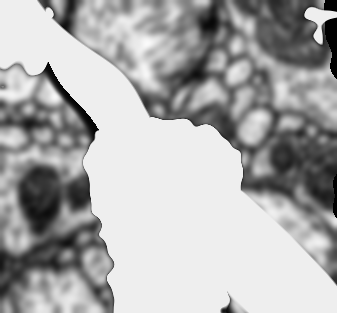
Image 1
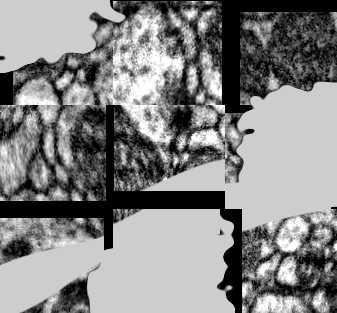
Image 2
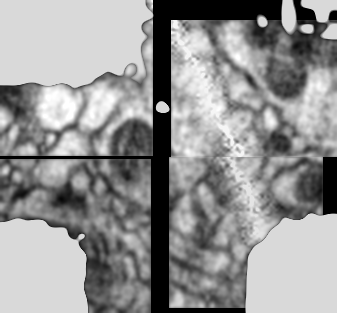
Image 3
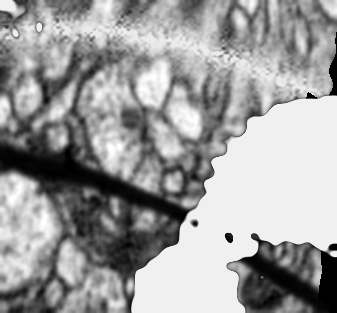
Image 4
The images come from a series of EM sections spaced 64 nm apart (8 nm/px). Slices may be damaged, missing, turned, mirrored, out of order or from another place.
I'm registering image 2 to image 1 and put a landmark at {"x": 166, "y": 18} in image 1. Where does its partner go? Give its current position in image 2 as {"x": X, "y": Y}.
{"x": 156, "y": 80}

